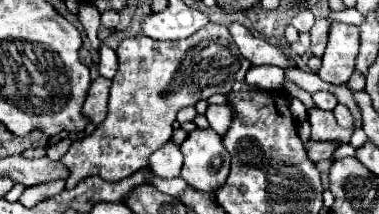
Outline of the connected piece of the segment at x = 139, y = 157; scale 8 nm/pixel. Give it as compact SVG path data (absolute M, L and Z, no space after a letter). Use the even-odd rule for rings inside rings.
M208 24L206 28L198 30L194 36L178 42L158 42L148 36L134 36L126 38L118 48L118 72L112 80L110 100L108 100L108 114L102 124L96 126L94 132L84 136L82 140L74 140L68 152L60 158L60 162L68 168L70 178L66 180L68 188L74 188L82 178L94 174L104 180L122 180L134 174L140 168L148 166L148 158L154 150L158 150L166 140L172 136L172 122L176 120L176 112L184 106L194 106L198 100L206 100L212 94L230 94L234 82L244 80L244 74L252 66L236 48L232 36L228 34L226 26ZM174 76L186 76L186 82L172 88Z

